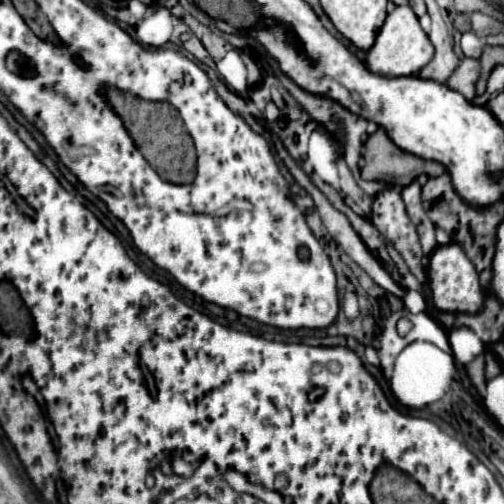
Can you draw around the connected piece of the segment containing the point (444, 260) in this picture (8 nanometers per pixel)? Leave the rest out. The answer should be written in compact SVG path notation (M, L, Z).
M455 242L447 246L437 246L429 260L429 282L433 292L433 302L443 312L467 312L477 314L483 308L483 290L479 284L477 270L473 262L465 256L463 248Z

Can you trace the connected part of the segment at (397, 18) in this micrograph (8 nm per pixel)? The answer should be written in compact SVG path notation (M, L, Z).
M393 6L387 14L387 20L383 28L379 30L379 36L373 44L373 48L367 52L367 68L373 74L381 74L387 78L395 76L415 76L427 62L433 58L433 46L419 26L417 16L409 6Z

